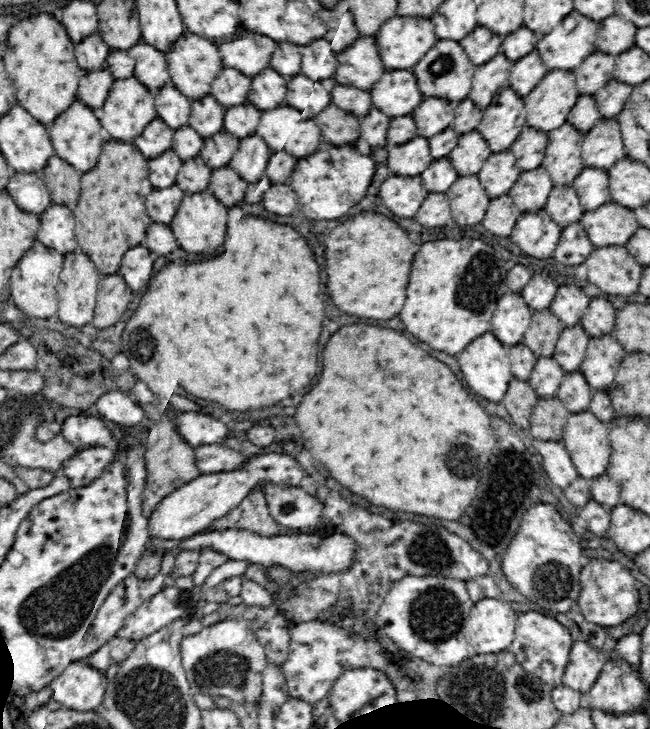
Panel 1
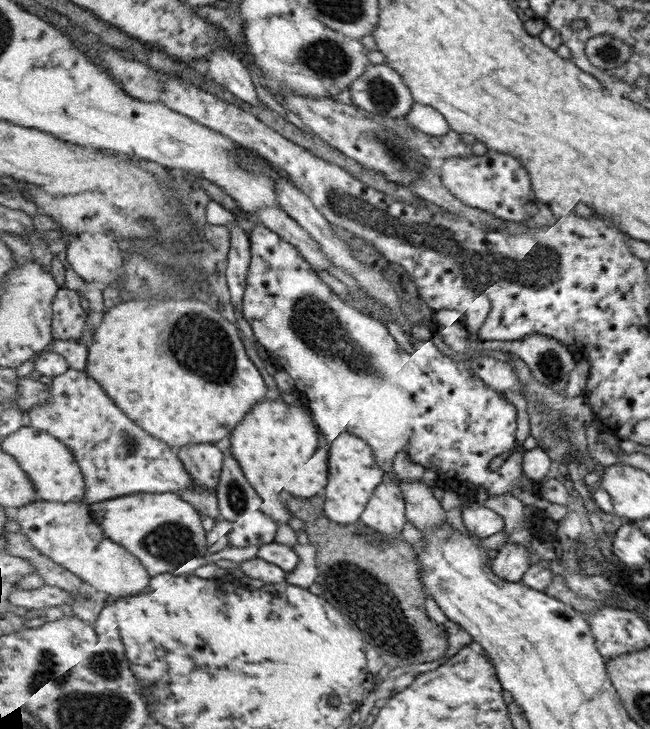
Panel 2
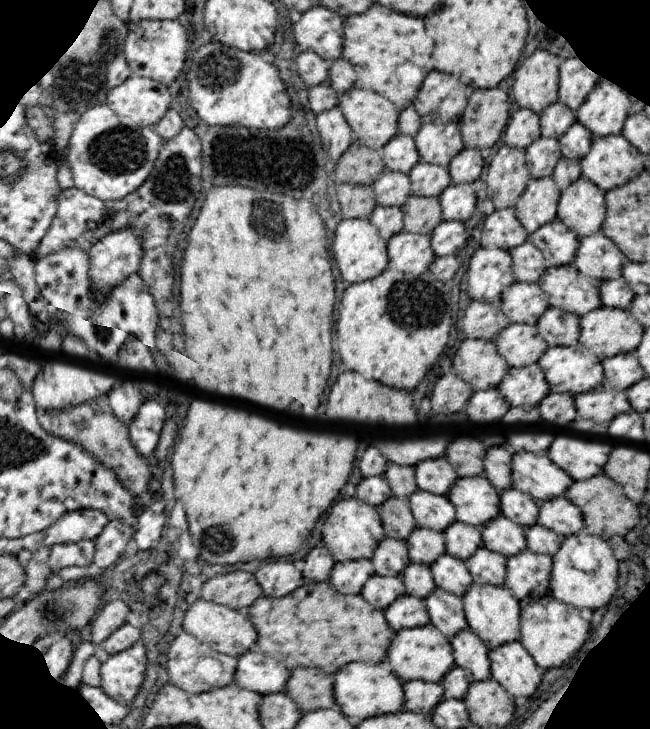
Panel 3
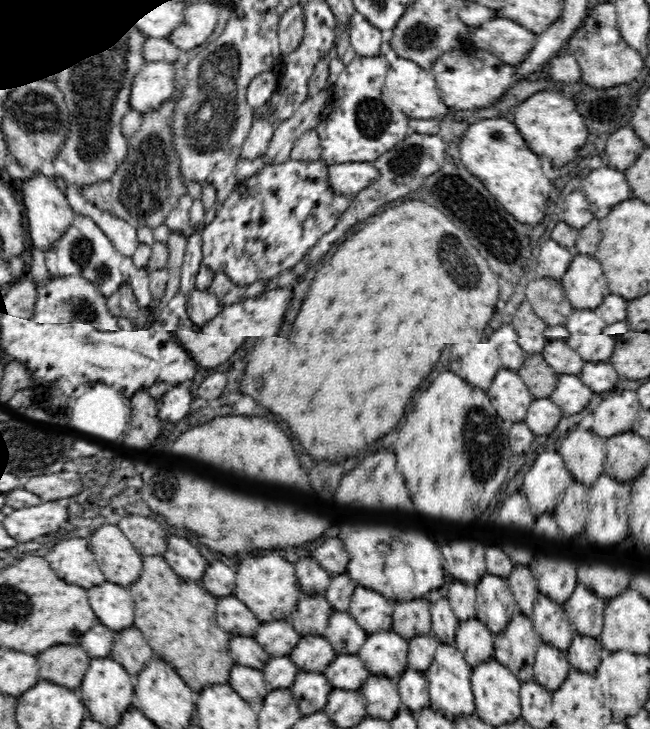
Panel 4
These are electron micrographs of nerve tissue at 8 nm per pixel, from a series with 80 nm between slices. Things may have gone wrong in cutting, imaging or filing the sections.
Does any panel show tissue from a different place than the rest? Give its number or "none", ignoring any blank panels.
2

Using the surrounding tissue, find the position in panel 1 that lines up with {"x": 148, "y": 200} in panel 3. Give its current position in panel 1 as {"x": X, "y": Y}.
{"x": 407, "y": 560}

